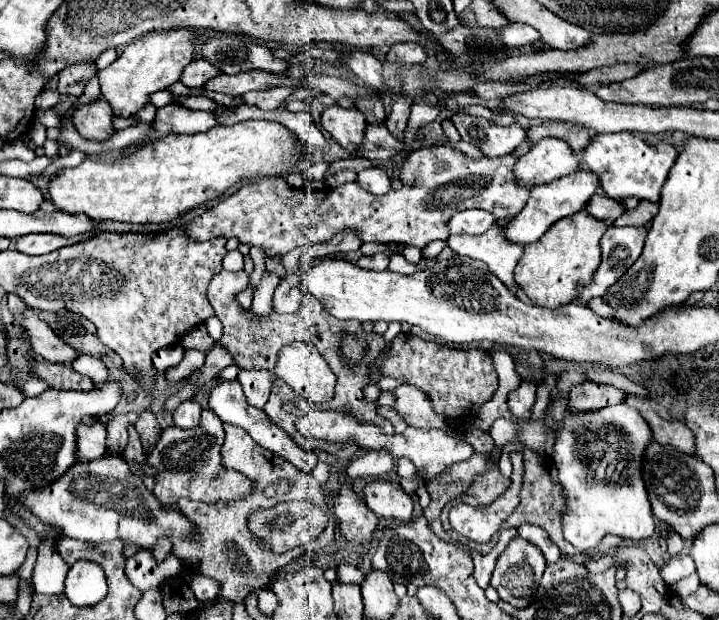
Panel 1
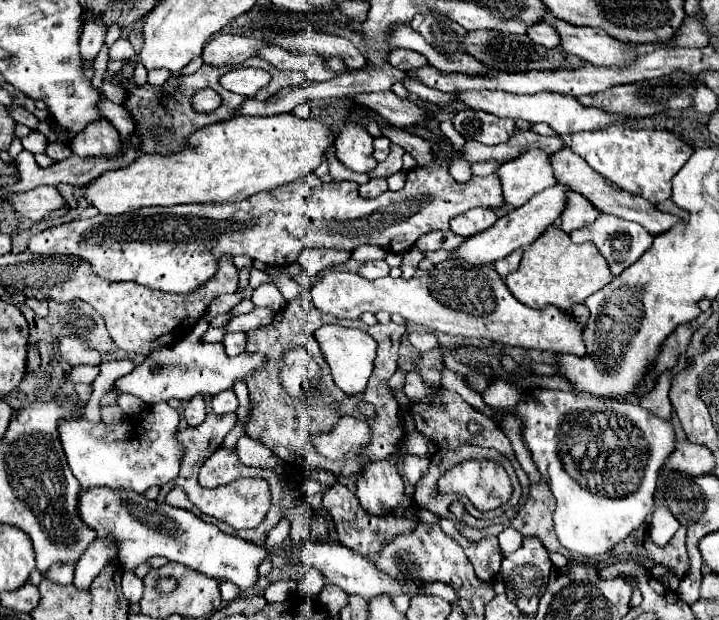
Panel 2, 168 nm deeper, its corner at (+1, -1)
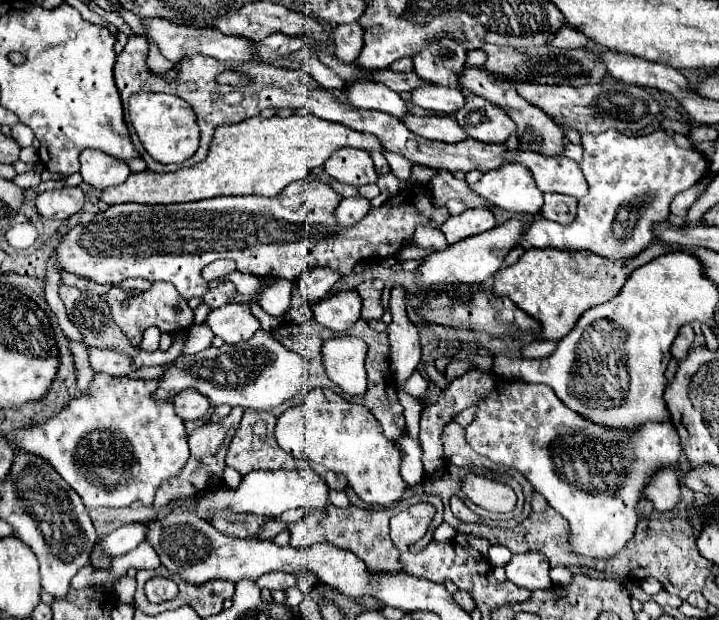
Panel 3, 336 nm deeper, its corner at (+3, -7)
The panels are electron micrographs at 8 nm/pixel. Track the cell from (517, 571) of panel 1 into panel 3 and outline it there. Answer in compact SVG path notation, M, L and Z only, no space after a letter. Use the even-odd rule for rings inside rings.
M529 550L525 554L515 554L511 562L505 566L507 580L525 590L551 588L553 582L549 578L549 560L537 550Z

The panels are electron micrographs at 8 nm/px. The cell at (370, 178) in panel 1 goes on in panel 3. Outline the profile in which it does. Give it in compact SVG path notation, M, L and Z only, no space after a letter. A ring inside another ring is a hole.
M357 194L353 198L343 198L343 202L339 204L335 216L337 216L337 222L341 222L343 226L353 226L357 224L367 212L371 210L371 200Z

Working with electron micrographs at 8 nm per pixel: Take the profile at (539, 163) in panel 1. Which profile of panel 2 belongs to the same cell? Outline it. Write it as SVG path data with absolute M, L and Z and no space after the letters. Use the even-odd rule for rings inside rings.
M537 148L525 152L513 162L501 164L495 174L501 180L503 200L511 208L519 208L529 202L535 194L555 184L551 164L547 164L547 154Z

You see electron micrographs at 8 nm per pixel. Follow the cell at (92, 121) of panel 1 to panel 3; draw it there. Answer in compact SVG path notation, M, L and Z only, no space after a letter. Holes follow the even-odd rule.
M83 150L79 160L81 160L79 172L83 176L83 182L91 184L97 190L117 186L117 184L125 182L127 176L131 174L127 162L101 154L99 150Z

